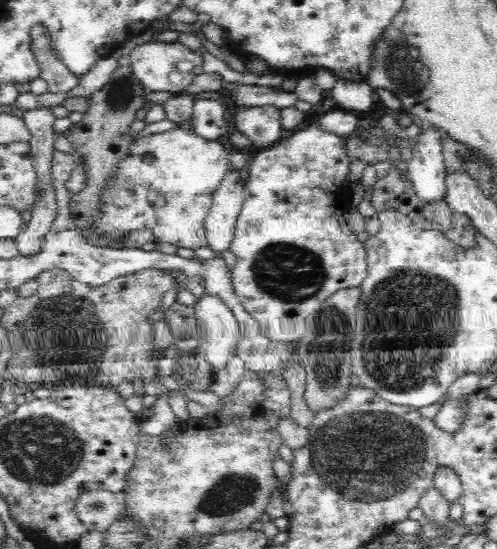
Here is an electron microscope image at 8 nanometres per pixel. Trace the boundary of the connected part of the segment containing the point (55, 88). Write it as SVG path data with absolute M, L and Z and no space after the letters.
M34 24L29 28L29 52L39 68L40 80L47 84L50 94L68 94L72 88L78 86L79 77L67 70L58 56L54 56L49 48L47 32L41 24Z

